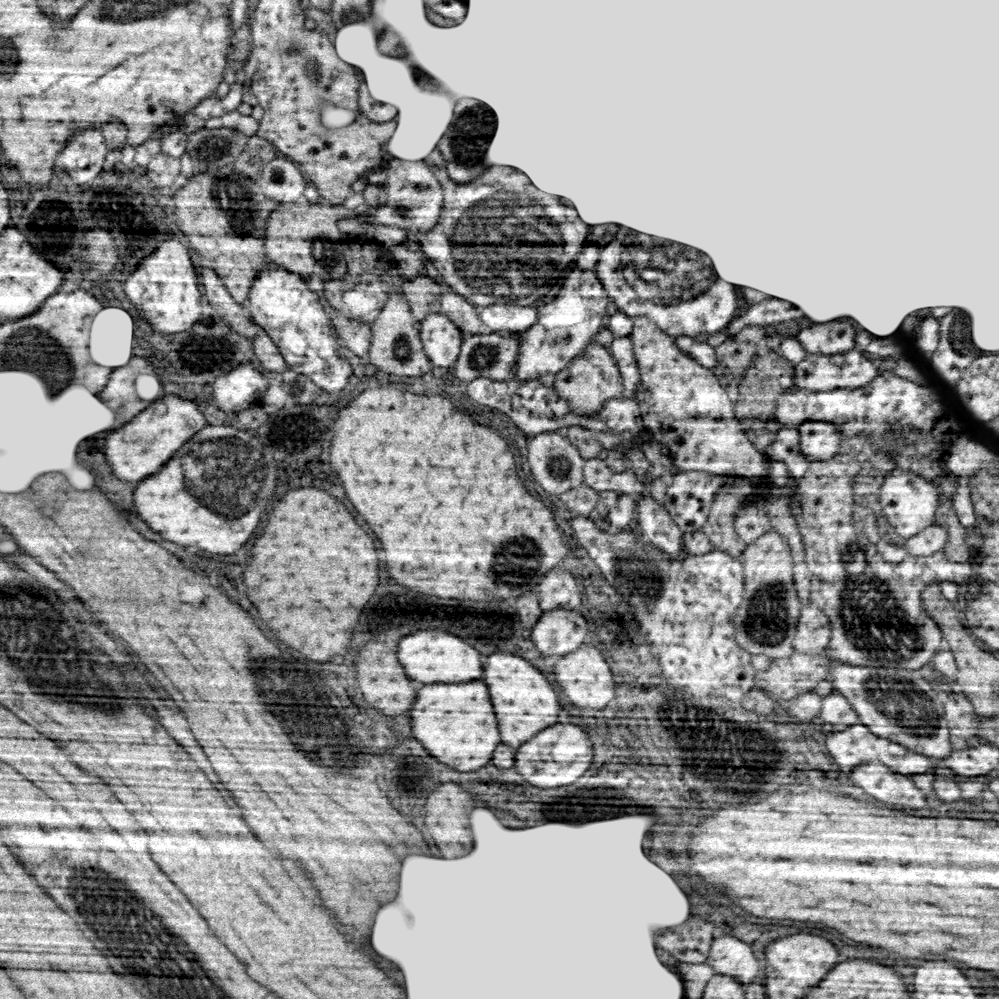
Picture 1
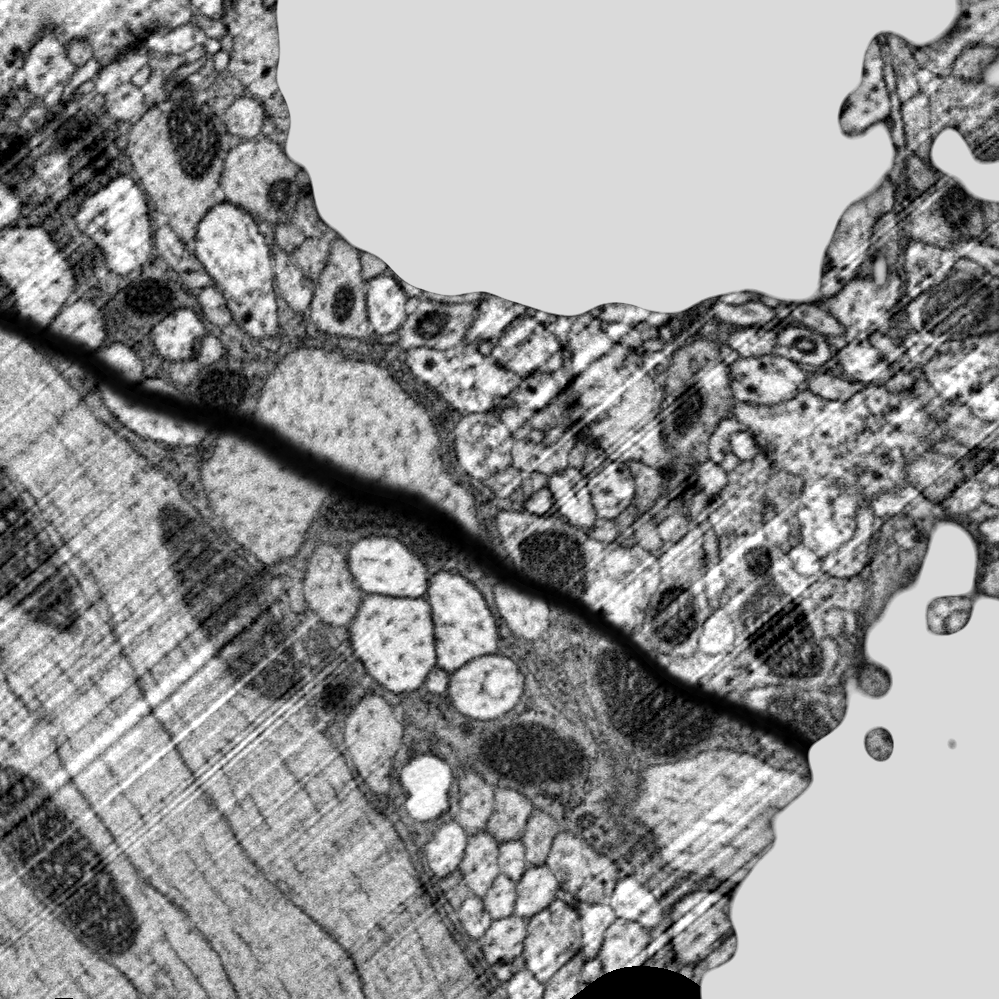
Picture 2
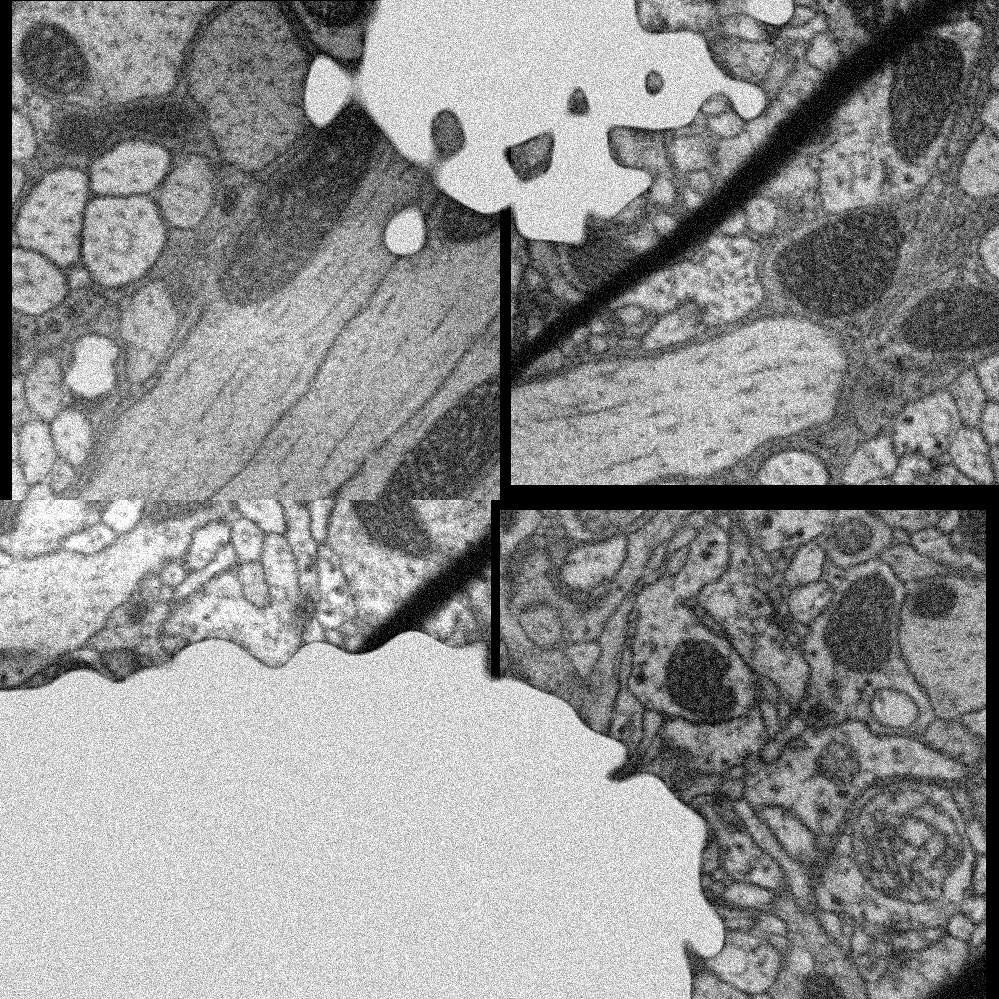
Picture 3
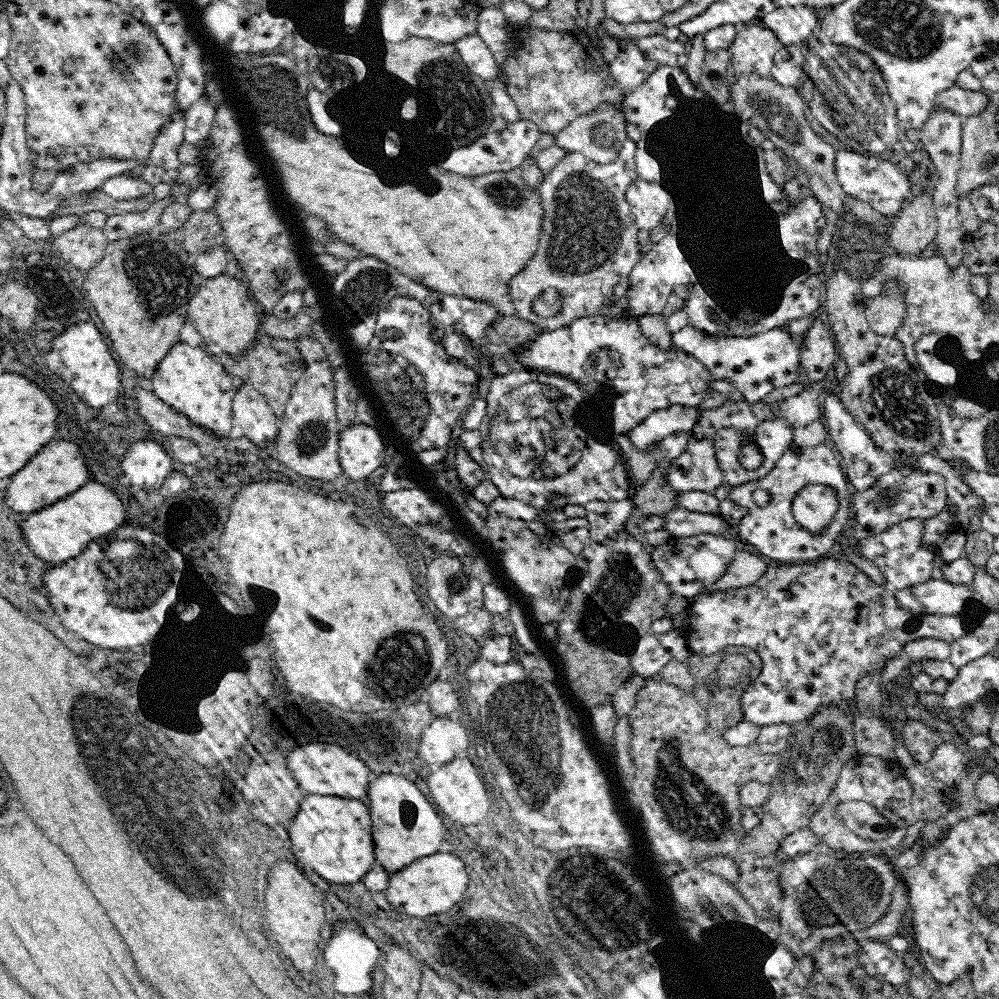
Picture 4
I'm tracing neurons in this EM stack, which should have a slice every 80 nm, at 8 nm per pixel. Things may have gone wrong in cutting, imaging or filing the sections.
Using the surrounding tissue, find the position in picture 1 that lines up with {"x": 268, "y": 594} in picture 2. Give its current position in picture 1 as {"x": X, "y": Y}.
{"x": 330, "y": 687}

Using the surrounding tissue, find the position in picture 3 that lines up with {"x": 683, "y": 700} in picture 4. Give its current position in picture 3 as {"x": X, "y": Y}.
{"x": 782, "y": 91}

